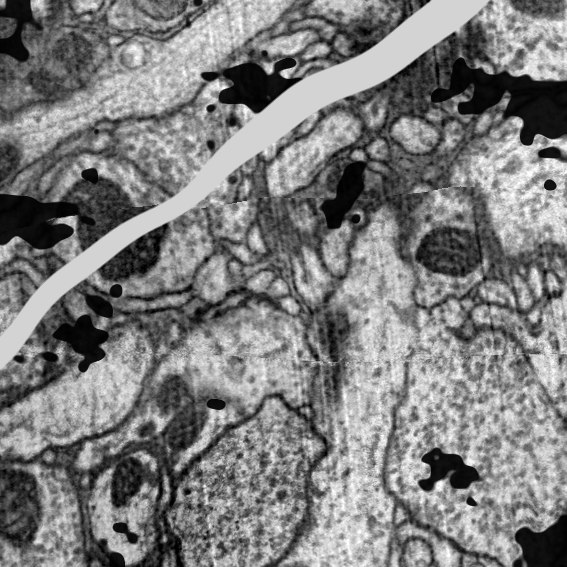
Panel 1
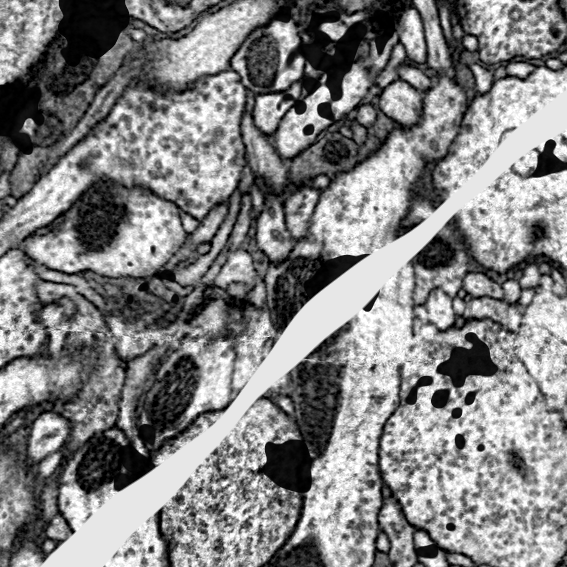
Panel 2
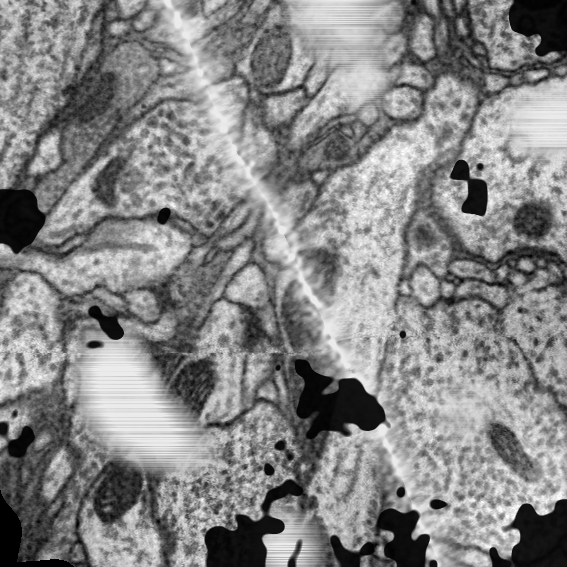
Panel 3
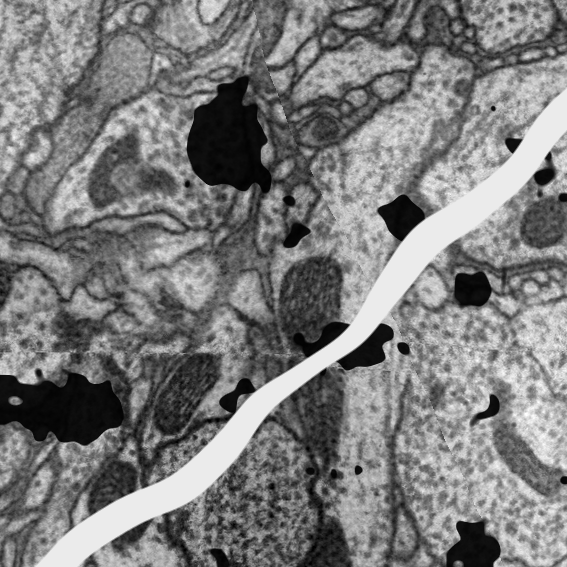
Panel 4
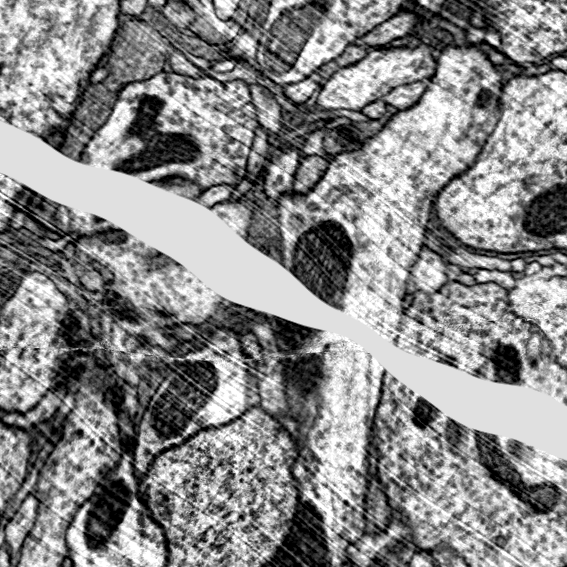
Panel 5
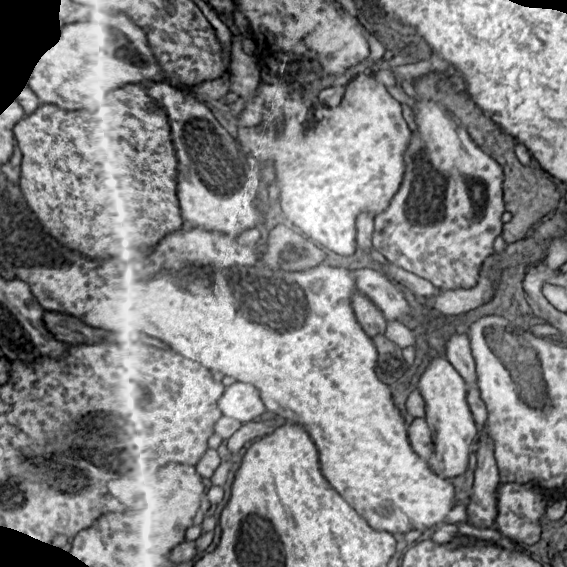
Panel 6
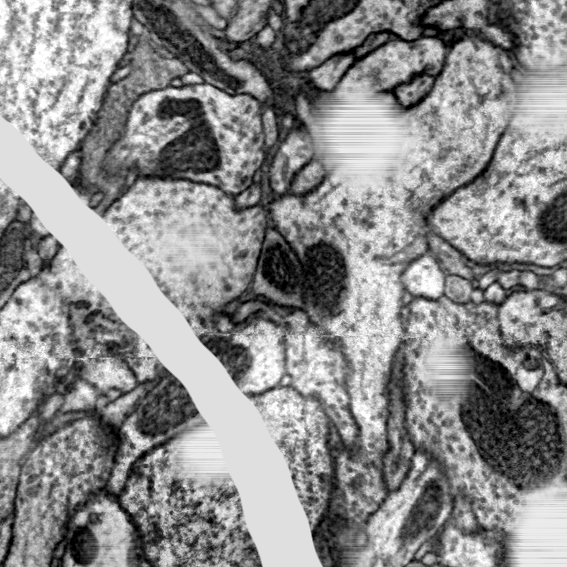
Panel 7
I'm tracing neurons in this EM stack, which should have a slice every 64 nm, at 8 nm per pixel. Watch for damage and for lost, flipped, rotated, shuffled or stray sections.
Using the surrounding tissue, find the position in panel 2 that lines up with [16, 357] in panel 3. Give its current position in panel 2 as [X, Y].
[0, 334]

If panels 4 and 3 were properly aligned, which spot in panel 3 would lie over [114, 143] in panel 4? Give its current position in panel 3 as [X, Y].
[123, 149]

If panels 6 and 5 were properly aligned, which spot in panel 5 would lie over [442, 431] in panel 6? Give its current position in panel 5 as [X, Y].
[389, 76]

